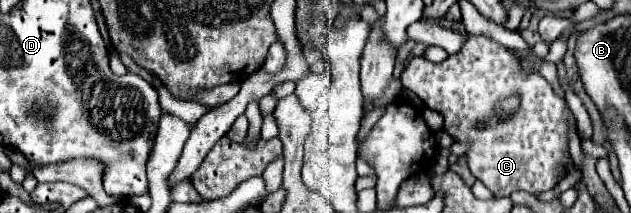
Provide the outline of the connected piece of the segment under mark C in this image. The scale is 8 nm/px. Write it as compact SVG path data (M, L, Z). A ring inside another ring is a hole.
M457 21L453 31L465 37L461 51L439 65L423 57L411 59L401 75L403 89L413 91L429 109L441 113L443 131L457 143L467 143L465 157L471 173L495 197L509 197L519 189L533 195L553 189L559 177L569 175L569 131L577 129L567 101L555 93L547 79L523 73L519 57L505 45L485 35L467 33L463 21ZM511 95L519 95L519 109L509 119L479 129L477 123L495 123L495 103Z

